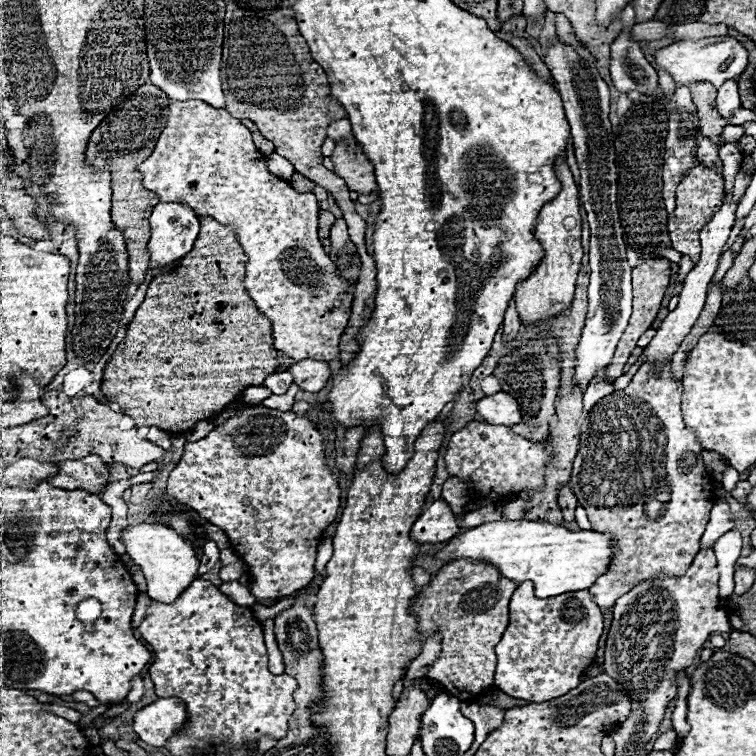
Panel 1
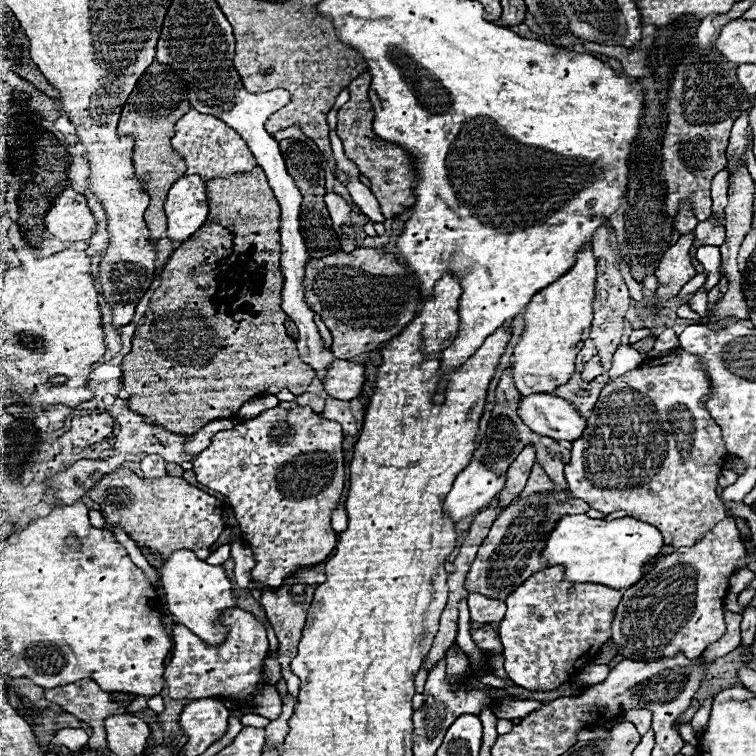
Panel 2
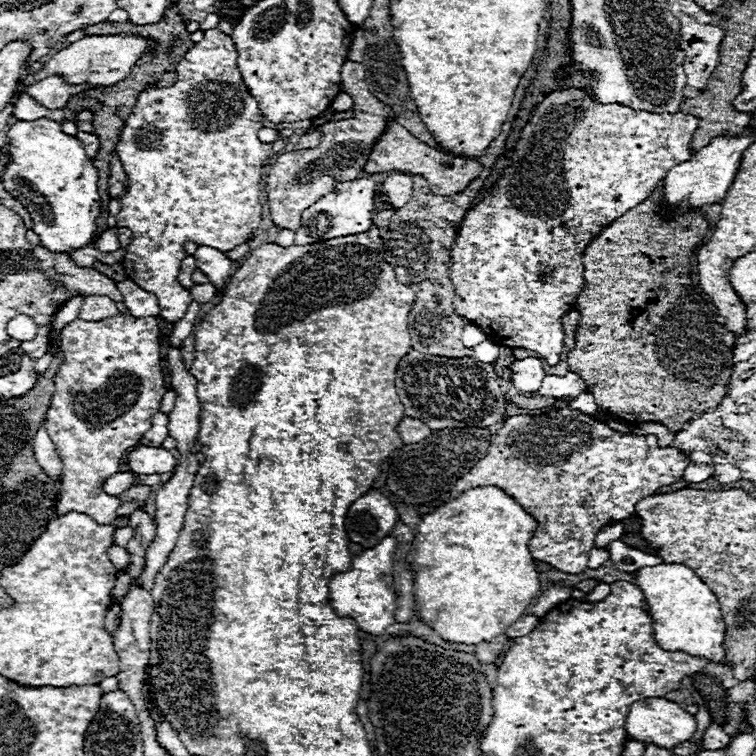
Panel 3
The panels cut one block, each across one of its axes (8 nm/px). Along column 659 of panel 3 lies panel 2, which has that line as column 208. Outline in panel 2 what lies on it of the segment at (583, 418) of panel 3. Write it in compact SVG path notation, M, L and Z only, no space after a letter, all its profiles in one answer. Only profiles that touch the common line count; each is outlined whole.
M308 406L294 410L270 408L252 420L236 424L232 430L222 430L210 438L210 446L202 450L194 460L194 472L198 482L224 496L232 506L244 542L250 544L256 566L252 568L252 582L260 582L272 588L302 566L316 566L324 562L338 544L336 532L330 528L330 514L336 508L344 490L344 456L342 456L342 428L338 422L320 418Z

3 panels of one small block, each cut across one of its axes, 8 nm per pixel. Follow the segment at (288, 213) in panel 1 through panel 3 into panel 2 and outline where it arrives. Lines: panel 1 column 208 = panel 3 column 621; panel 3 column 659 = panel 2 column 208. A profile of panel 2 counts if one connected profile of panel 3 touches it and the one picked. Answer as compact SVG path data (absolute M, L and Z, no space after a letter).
M190 110L176 122L176 134L172 138L172 148L182 156L186 164L186 176L198 174L204 182L212 178L228 178L232 174L244 174L256 168L252 152L248 150L246 142L236 134L230 126L218 120L212 114L200 114Z

